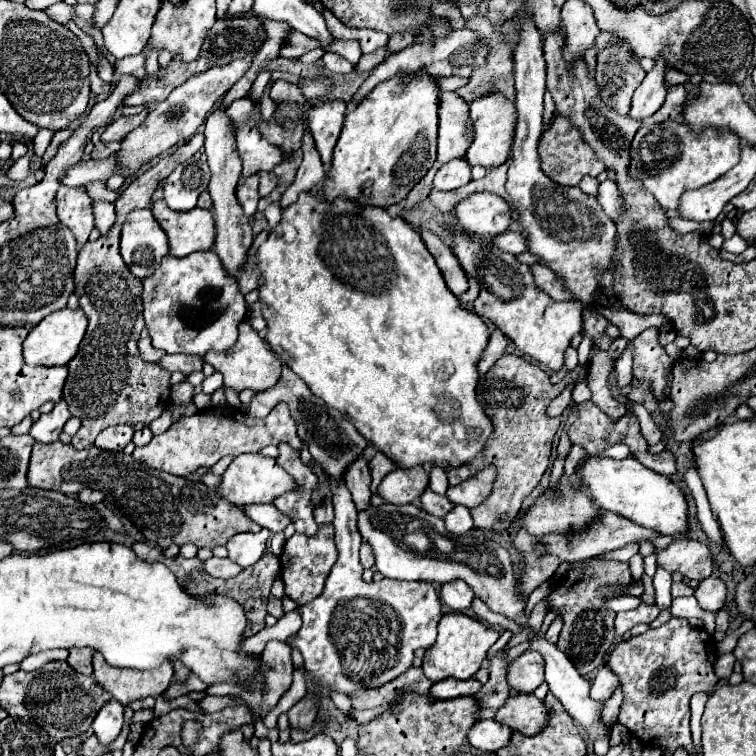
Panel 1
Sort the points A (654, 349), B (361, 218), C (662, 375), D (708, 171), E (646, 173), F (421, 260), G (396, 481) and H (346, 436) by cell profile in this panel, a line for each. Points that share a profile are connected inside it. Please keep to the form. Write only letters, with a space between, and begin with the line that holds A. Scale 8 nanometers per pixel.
A C
B F
D E
G
H

